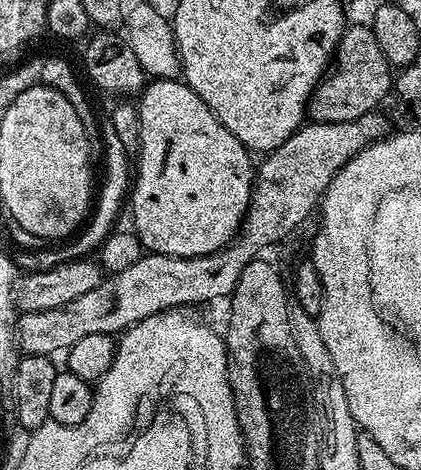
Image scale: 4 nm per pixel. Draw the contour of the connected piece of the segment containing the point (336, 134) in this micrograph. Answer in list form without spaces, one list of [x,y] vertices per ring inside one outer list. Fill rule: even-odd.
[[[373,110],[367,115],[357,117],[357,121],[348,123],[308,122],[300,127],[289,137],[289,141],[282,143],[276,151],[270,152],[264,158],[267,160],[260,167],[258,164],[247,216],[243,219],[243,226],[240,227],[239,234],[231,240],[228,246],[208,255],[189,257],[188,259],[145,253],[137,262],[129,265],[129,269],[121,269],[108,274],[99,286],[89,293],[77,297],[72,303],[37,313],[20,314],[17,319],[18,350],[28,355],[50,356],[57,349],[69,350],[73,345],[77,345],[77,341],[81,341],[85,337],[93,337],[93,333],[118,336],[128,327],[134,327],[143,319],[160,315],[162,311],[187,309],[195,305],[191,303],[211,303],[214,299],[226,300],[235,292],[235,286],[241,277],[241,269],[245,269],[245,265],[249,265],[249,261],[262,256],[266,252],[263,251],[266,247],[271,247],[274,243],[281,242],[286,235],[293,234],[310,215],[312,218],[313,212],[320,206],[323,194],[327,192],[327,186],[331,184],[335,174],[367,144],[387,138],[389,134],[387,119],[379,114],[378,110]]]

